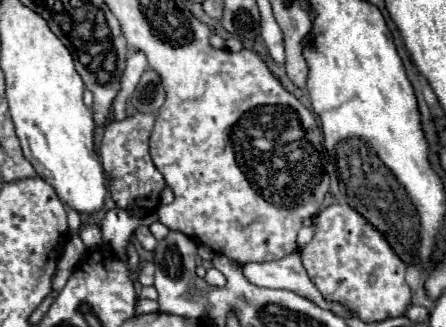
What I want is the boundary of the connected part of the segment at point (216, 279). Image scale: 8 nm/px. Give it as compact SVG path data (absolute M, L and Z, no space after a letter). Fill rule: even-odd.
M210 268L208 272L206 272L206 278L204 278L210 286L216 286L216 288L222 288L222 286L226 286L226 278L224 278L224 274L220 272L220 270L216 270L216 268Z

